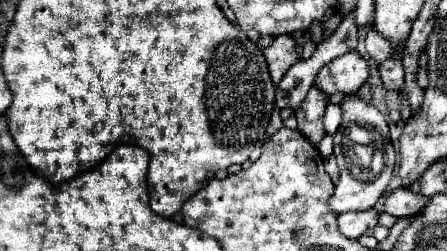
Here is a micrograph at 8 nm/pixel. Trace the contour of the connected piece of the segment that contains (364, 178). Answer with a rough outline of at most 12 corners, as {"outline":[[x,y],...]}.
{"outline":[[358,97],[334,135],[336,215],[372,209],[396,165],[386,117]]}

